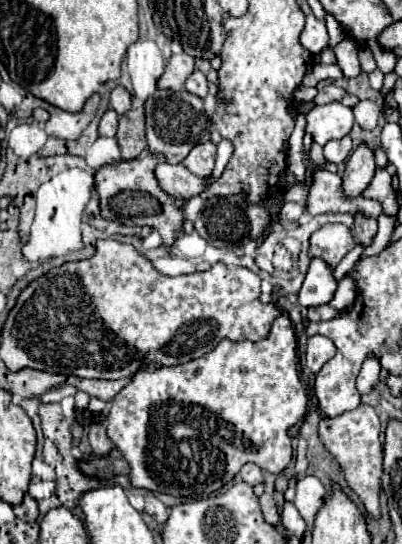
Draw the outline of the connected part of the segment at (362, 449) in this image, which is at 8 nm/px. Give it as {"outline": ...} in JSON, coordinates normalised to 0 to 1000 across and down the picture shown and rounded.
{"outline":[[[891,744],[841,767],[806,767],[791,778],[791,803],[841,847],[866,895],[896,914],[915,950],[945,950],[945,877],[950,877],[950,814],[945,774],[920,744]]]}

